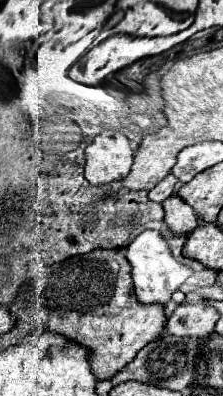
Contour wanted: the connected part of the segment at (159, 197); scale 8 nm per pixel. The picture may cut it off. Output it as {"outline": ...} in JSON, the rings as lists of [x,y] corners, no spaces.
{"outline":[[[169,173],[161,183],[157,183],[157,185],[147,193],[147,197],[149,197],[151,201],[155,201],[155,203],[163,203],[167,197],[171,197],[171,195],[175,193],[175,185],[177,185],[177,177]]]}

